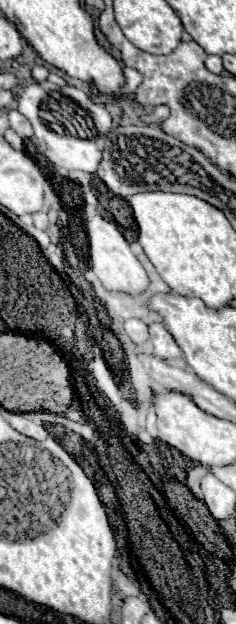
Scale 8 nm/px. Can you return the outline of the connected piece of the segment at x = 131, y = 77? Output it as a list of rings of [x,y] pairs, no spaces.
[[[128,66],[124,68],[124,74],[126,74],[126,86],[124,86],[122,92],[126,92],[126,94],[134,94],[136,88],[142,84],[144,76],[140,76],[140,72],[136,72],[136,68],[128,68]]]

